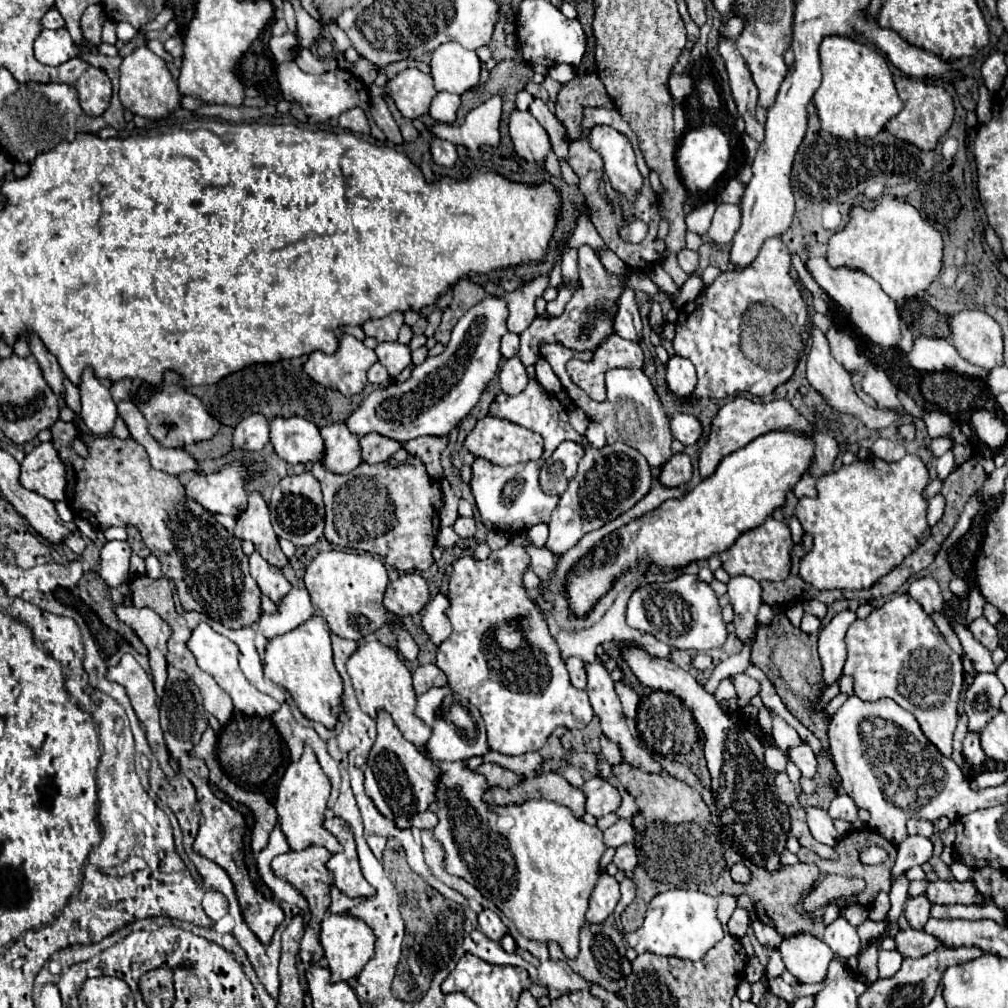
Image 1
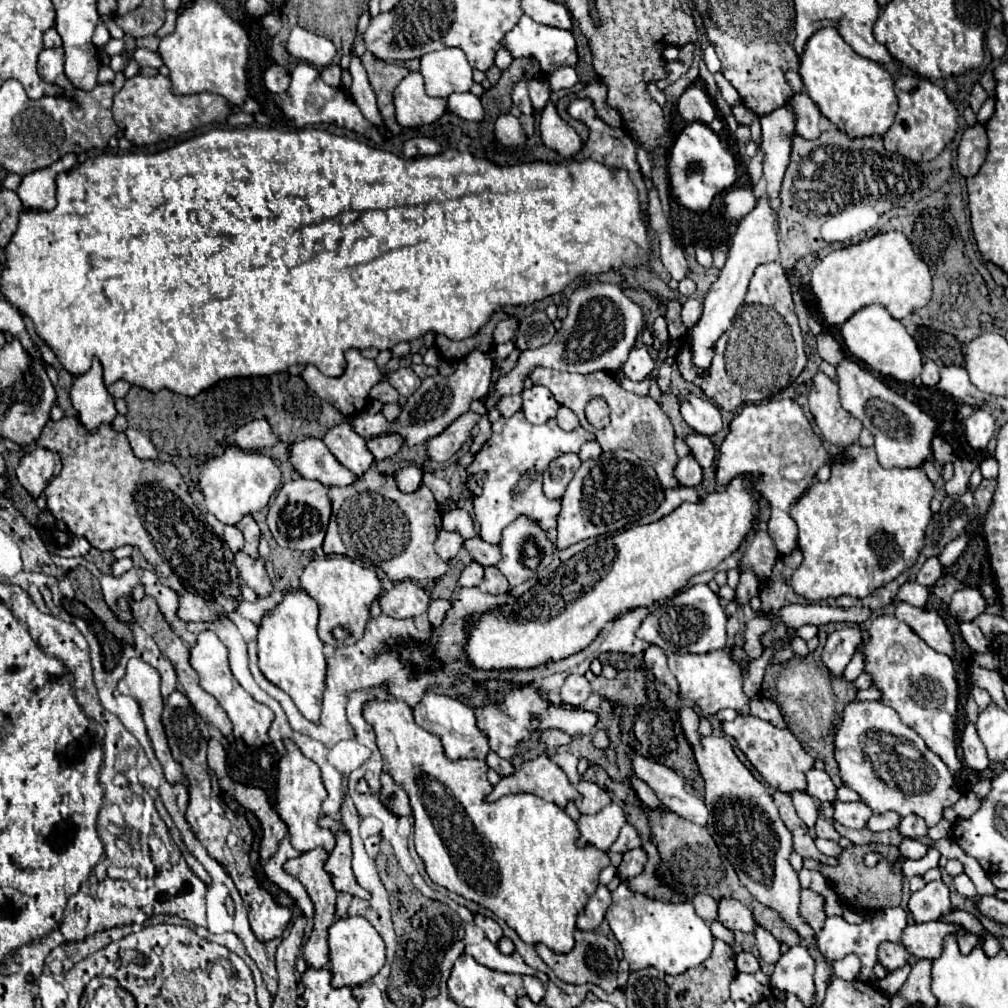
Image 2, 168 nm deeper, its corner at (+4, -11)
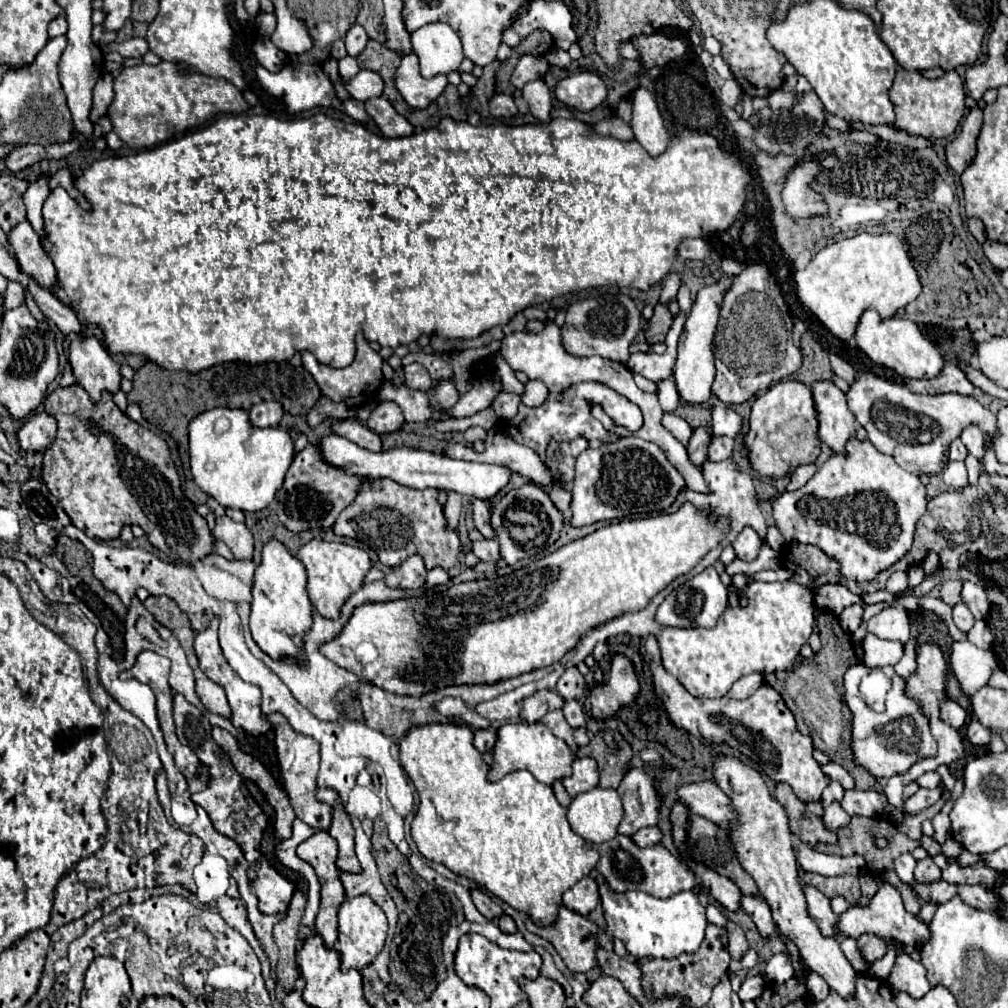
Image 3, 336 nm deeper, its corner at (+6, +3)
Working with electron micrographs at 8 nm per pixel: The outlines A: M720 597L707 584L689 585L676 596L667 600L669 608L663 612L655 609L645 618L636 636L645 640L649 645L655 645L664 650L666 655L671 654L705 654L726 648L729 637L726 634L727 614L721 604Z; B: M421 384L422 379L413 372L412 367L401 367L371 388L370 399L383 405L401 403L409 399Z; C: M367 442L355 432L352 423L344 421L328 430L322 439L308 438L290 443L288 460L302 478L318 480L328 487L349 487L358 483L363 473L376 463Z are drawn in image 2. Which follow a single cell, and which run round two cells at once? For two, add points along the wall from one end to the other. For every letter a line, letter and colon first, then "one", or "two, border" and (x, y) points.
A: one
B: two, border (386, 378), (394, 389), (403, 400)
C: two, border (322, 439), (324, 445), (342, 463), (353, 472), (362, 474)

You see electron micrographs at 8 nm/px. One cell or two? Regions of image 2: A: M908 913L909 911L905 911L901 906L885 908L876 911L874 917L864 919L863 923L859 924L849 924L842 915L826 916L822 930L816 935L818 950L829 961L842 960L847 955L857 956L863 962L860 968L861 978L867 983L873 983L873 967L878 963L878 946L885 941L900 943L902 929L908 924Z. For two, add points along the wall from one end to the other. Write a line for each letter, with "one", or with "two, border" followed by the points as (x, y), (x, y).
A: one

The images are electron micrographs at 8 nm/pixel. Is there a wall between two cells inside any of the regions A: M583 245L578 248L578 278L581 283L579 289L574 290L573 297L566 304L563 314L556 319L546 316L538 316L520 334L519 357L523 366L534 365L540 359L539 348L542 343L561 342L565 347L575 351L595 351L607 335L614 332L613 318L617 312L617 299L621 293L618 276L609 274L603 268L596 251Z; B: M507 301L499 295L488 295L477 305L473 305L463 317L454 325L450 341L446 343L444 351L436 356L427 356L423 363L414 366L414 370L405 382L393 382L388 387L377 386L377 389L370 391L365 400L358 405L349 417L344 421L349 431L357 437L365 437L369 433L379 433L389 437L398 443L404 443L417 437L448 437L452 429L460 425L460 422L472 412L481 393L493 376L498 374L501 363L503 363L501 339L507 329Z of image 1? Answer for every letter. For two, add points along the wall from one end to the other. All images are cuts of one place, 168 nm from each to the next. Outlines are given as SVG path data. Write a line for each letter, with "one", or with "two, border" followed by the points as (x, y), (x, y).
A: one
B: one

